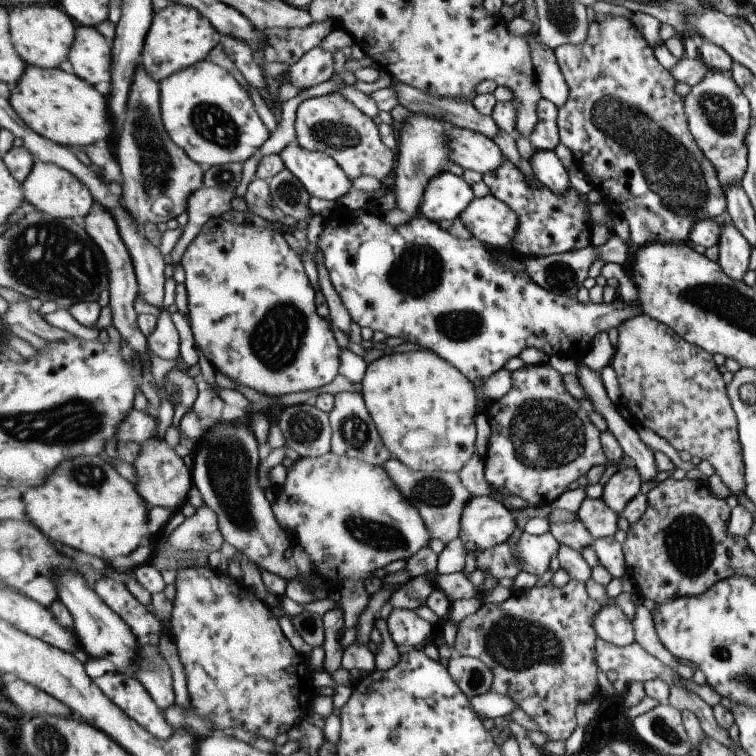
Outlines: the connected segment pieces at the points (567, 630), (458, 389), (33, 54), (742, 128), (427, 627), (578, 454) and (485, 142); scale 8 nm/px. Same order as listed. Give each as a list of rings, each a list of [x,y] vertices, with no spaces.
[[[572,578],[564,586],[555,586],[553,582],[549,581],[545,585],[541,585],[540,588],[532,587],[528,590],[516,592],[509,600],[501,604],[497,604],[493,601],[484,602],[479,612],[472,614],[467,620],[463,620],[461,623],[461,628],[456,638],[456,650],[461,656],[478,658],[487,664],[493,671],[494,676],[492,691],[497,694],[503,694],[503,696],[511,696],[513,702],[515,702],[517,706],[520,706],[531,720],[537,724],[537,730],[542,732],[547,737],[547,740],[565,742],[574,734],[575,729],[578,727],[577,714],[575,714],[575,712],[577,712],[577,705],[585,703],[589,698],[596,697],[600,688],[600,682],[598,681],[599,662],[596,651],[598,638],[600,636],[598,632],[595,632],[594,618],[601,608],[601,602],[595,600],[588,592],[586,582]]]
[[[425,349],[383,354],[368,366],[361,383],[367,408],[393,458],[402,460],[409,468],[418,471],[460,473],[475,456],[480,413],[478,392],[467,376],[438,353]]]
[[[59,4],[11,6],[10,13],[15,48],[28,65],[59,68],[69,58],[79,24]]]
[[[705,70],[705,75],[683,96],[690,118],[690,133],[698,147],[717,170],[722,189],[739,186],[746,172],[746,132],[750,124],[750,108],[746,95],[728,74]]]
[[[393,608],[386,623],[401,653],[432,638],[433,625],[413,609]]]
[[[550,362],[523,365],[513,371],[513,388],[505,398],[485,410],[493,434],[485,474],[495,488],[506,488],[529,506],[552,504],[593,466],[615,464],[617,472],[633,466],[626,455],[619,462],[607,458],[602,432],[583,410],[581,402],[563,387],[563,376]]]
[[[450,126],[449,148],[451,161],[458,164],[463,170],[475,170],[485,174],[495,172],[506,162],[506,154],[495,141],[481,132],[468,128]]]

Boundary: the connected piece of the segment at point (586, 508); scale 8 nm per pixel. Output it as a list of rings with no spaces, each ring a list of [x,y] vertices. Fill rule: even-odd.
[[[585,498],[585,502],[577,512],[577,518],[585,524],[585,528],[591,532],[594,540],[617,534],[619,514],[611,510],[602,498]]]

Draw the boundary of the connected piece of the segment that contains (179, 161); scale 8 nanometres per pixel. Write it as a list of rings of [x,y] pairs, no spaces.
[[[142,65],[135,72],[125,124],[114,145],[123,177],[120,195],[125,198],[123,204],[137,226],[145,222],[169,224],[183,212],[187,213],[191,195],[204,186],[205,167],[191,160],[187,152],[169,138],[162,119],[161,84]]]

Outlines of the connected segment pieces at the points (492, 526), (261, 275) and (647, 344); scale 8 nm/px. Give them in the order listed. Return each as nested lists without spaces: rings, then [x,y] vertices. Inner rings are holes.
[[[474,496],[463,510],[462,531],[459,536],[463,540],[467,552],[469,552],[467,566],[463,570],[464,573],[471,576],[473,570],[478,568],[479,550],[489,550],[489,548],[495,548],[497,545],[506,543],[517,528],[515,516],[511,514],[511,511],[504,504],[493,497]]]
[[[209,221],[209,224],[205,224],[203,230],[201,230],[201,234],[189,244],[189,248],[187,248],[181,259],[181,265],[185,271],[185,287],[188,300],[187,315],[190,330],[192,331],[195,345],[201,350],[203,356],[216,372],[227,376],[239,386],[248,386],[268,396],[283,396],[283,394],[321,388],[325,384],[331,384],[339,376],[339,366],[342,363],[342,347],[337,338],[335,338],[335,332],[333,332],[331,324],[319,314],[317,296],[313,286],[311,286],[311,280],[309,280],[309,276],[307,276],[307,272],[303,268],[301,258],[297,256],[297,252],[289,246],[289,242],[283,237],[283,231],[263,228],[259,232],[259,228],[253,226],[253,224],[233,224],[233,226],[227,224],[225,230],[221,230],[219,226],[213,226],[213,222]]]
[[[645,312],[635,318],[625,320],[618,330],[618,342],[611,362],[622,396],[622,404],[627,406],[636,420],[636,424],[650,428],[661,438],[668,441],[678,452],[687,452],[699,460],[707,460],[714,473],[723,482],[723,486],[737,496],[746,491],[745,465],[742,463],[742,445],[737,442],[737,414],[725,394],[725,384],[713,362],[713,355],[707,354],[698,345],[683,340],[675,329],[669,328],[663,321],[657,320]]]

